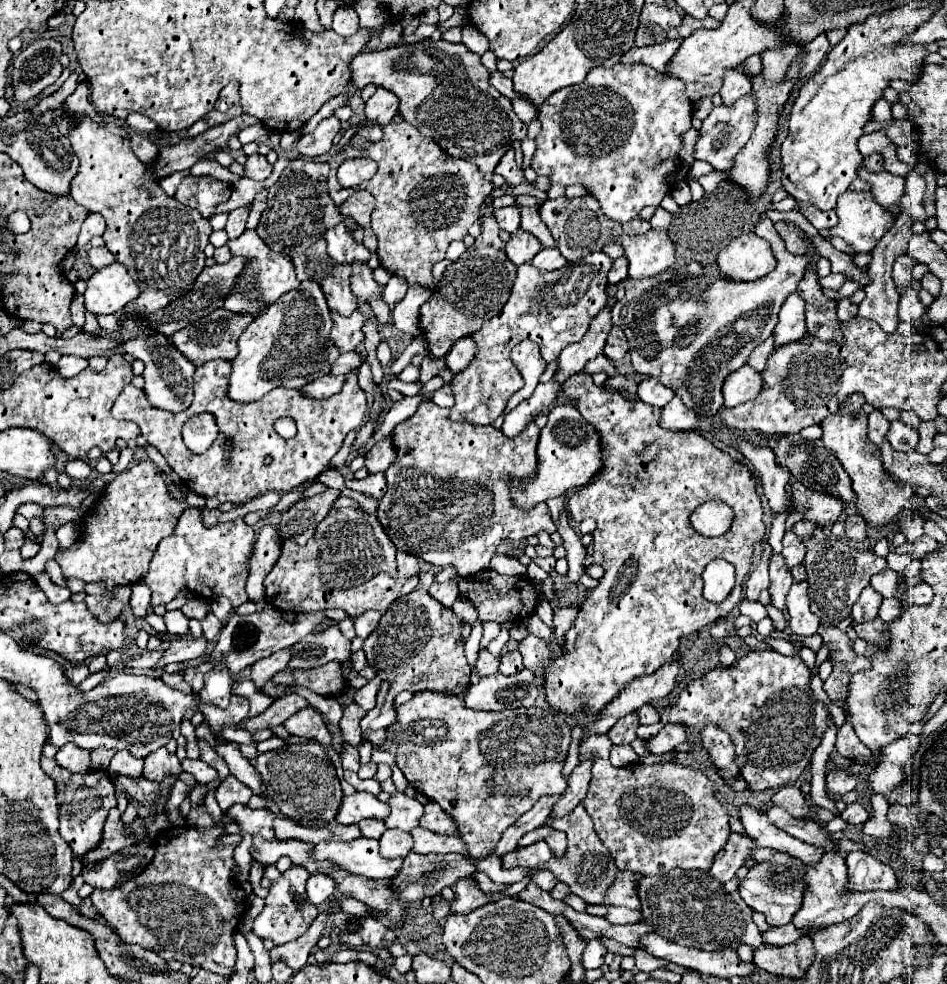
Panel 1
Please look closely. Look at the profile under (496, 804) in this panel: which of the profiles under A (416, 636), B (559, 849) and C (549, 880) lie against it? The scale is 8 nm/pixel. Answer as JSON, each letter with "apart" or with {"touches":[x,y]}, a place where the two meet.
{"A":{"touches":[437,693]},"B":"apart","C":"apart"}

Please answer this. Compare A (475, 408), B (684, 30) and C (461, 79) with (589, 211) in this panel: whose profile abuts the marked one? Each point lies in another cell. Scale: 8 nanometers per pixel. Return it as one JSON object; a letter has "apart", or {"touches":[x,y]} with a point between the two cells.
{"A":{"touches":[584,255]},"B":"apart","C":"apart"}

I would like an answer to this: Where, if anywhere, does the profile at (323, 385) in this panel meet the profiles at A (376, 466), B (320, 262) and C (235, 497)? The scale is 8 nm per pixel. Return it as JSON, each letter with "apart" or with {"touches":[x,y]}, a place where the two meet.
{"A":"apart","B":"apart","C":{"touches":[323,398]}}

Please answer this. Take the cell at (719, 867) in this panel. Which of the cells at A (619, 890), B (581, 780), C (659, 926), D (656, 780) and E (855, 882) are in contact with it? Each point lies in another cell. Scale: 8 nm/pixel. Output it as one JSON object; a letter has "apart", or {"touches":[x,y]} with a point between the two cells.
{"A":"apart","B":"apart","C":{"touches":[715,878]},"D":{"touches":[718,851]},"E":"apart"}

